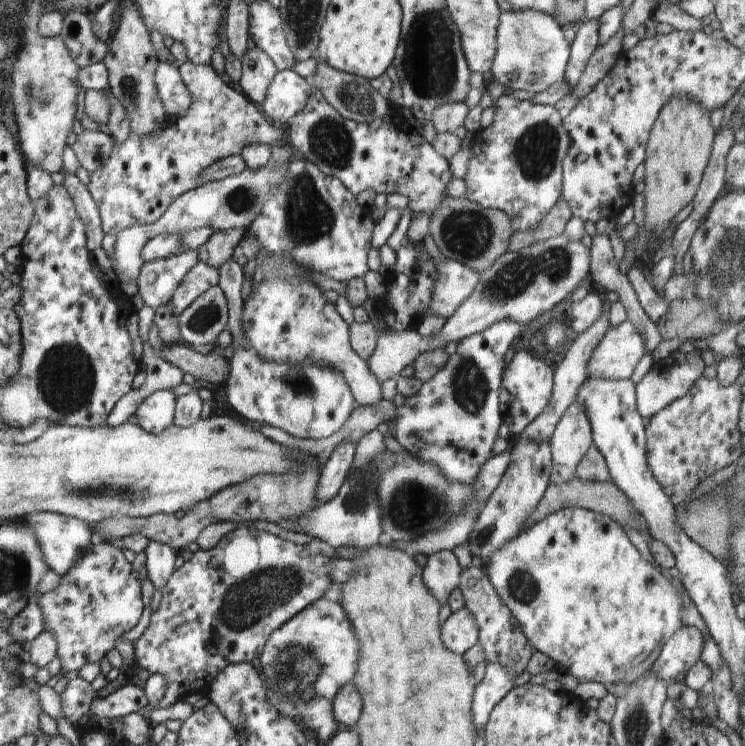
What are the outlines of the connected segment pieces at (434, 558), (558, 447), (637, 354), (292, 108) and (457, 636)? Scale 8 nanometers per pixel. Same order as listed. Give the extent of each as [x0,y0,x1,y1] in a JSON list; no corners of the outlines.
[[423,551,461,605],[548,401,593,482],[587,320,644,381],[262,69,314,127],[441,606,477,655]]

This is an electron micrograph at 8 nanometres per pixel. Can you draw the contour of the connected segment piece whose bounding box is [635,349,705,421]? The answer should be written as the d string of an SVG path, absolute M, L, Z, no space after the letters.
M678 349L671 352L666 360L660 360L651 366L649 372L635 386L637 409L645 421L666 408L672 400L684 396L686 391L690 390L696 381L703 376L705 365L701 354L702 350L700 349L695 349L686 355Z

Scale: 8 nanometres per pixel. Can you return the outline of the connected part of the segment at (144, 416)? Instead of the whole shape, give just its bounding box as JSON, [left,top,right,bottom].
[135,390,176,433]

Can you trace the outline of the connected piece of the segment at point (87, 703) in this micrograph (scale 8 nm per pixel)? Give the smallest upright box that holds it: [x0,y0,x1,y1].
[60,676,96,726]

